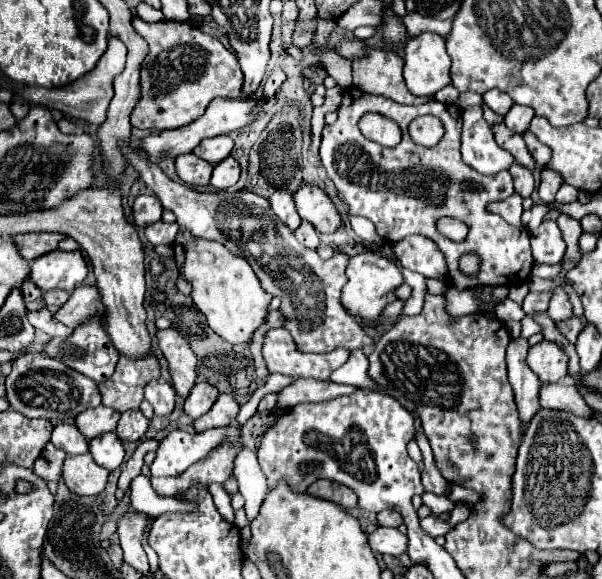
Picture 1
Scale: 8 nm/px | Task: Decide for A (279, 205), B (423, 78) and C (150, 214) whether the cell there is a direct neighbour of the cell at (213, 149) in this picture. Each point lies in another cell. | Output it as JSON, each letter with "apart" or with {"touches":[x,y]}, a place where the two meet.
{"A":"apart","B":"apart","C":"apart"}

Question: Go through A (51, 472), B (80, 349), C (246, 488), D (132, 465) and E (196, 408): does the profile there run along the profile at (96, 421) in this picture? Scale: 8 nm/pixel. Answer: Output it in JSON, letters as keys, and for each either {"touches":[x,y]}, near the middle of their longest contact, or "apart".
{"A":"apart","B":"apart","C":"apart","D":"apart","E":"apart"}

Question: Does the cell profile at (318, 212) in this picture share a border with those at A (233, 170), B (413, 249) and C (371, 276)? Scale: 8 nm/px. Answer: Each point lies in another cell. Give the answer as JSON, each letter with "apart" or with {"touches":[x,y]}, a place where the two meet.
{"A":"apart","B":"apart","C":"apart"}

